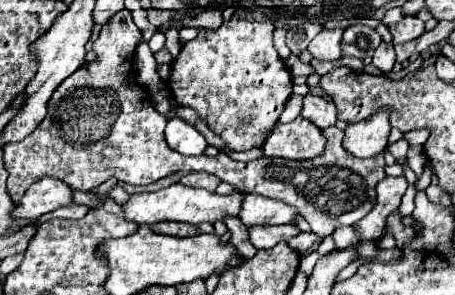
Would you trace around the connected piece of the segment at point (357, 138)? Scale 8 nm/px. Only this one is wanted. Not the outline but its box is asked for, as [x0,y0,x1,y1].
[343,110,391,158]

